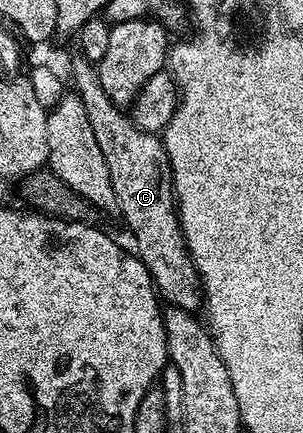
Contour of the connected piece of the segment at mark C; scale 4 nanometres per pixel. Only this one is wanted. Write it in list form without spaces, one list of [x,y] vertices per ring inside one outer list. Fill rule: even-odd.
[[[79,55],[73,57],[70,85],[80,94],[82,104],[86,106],[86,116],[90,118],[94,139],[102,151],[102,159],[106,159],[110,183],[114,183],[119,216],[124,216],[124,221],[136,240],[134,252],[148,269],[157,294],[168,305],[199,310],[202,305],[200,276],[196,274],[194,263],[184,246],[184,236],[176,214],[176,196],[172,194],[172,172],[168,166],[163,140],[155,133],[137,128],[126,116],[125,110],[115,105],[106,91],[102,91],[100,71],[93,62]]]

